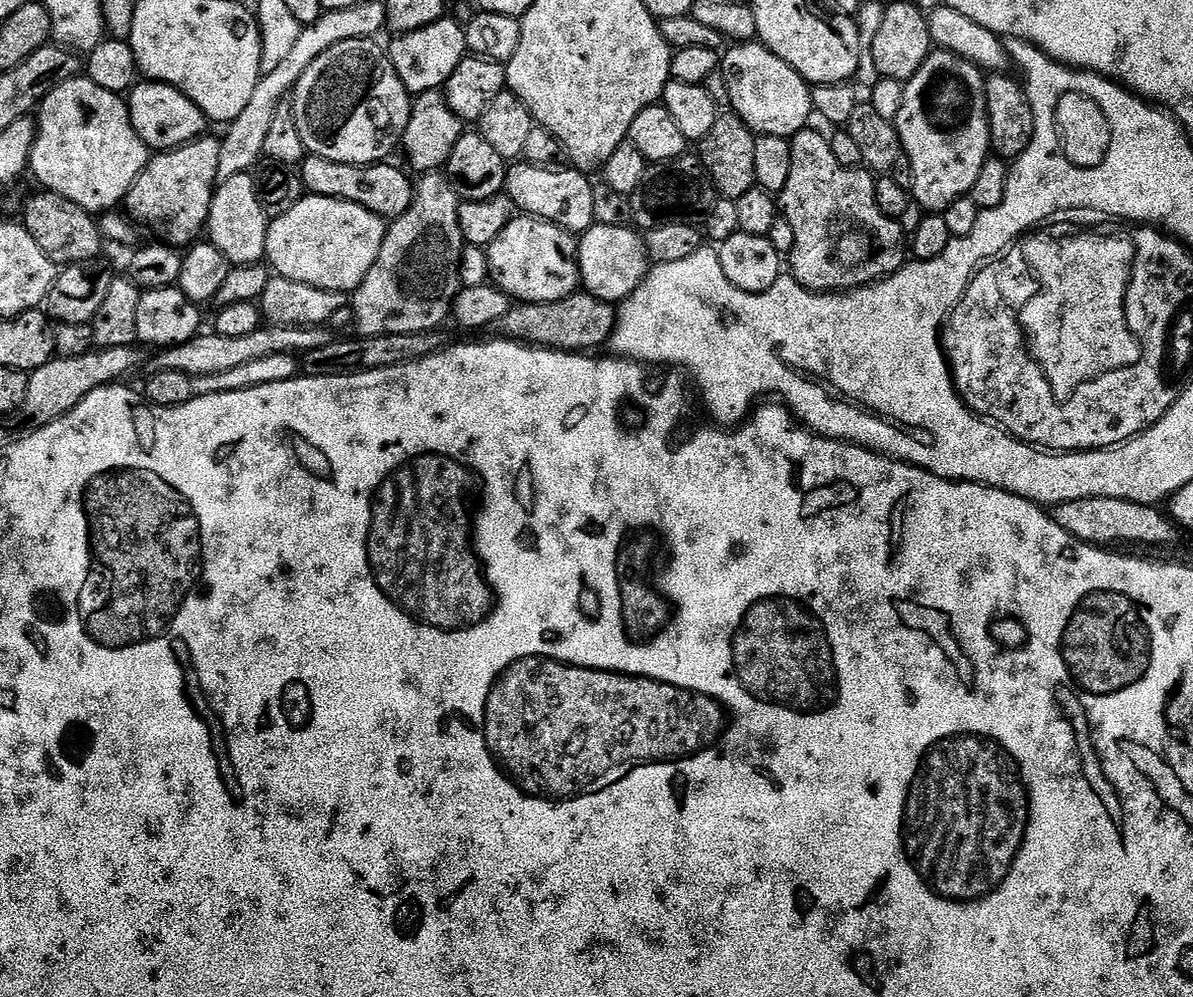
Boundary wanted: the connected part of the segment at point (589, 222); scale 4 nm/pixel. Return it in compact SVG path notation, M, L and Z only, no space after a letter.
M516 162L509 167L504 183L504 192L512 199L513 209L523 215L535 216L564 228L567 232L579 234L596 223L594 218L594 184L579 168L543 168L537 164Z

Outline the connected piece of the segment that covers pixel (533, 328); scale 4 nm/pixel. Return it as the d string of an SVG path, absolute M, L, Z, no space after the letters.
M577 290L571 296L558 302L538 302L537 304L517 303L509 312L502 314L494 328L503 339L515 340L534 348L551 348L554 352L574 352L588 354L592 348L600 348L609 343L612 331L616 329L617 305L607 304L590 293Z

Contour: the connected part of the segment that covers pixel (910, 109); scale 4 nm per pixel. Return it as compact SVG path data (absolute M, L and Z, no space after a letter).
M934 50L918 66L918 74L906 81L902 94L902 110L894 121L900 135L900 147L903 155L910 158L914 166L914 182L910 196L928 214L943 214L950 202L969 195L978 179L982 166L990 159L990 130L988 129L988 111L986 110L986 76L975 64L953 52Z

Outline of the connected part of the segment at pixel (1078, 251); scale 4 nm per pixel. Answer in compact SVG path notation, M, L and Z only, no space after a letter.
M1113 235L1055 236L1037 245L1029 243L1028 248L1026 260L1035 261L1031 271L1040 280L1041 289L1031 302L1026 302L1020 325L1024 327L1032 357L1040 363L1042 370L1046 370L1046 378L1050 378L1057 401L1067 398L1074 390L1091 385L1102 375L1136 365L1141 358L1141 343L1130 330L1125 300L1136 244L1118 242Z

